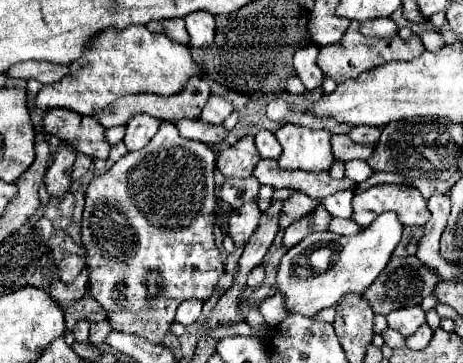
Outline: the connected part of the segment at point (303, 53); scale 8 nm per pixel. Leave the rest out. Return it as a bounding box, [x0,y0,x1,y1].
[293,46,323,90]

